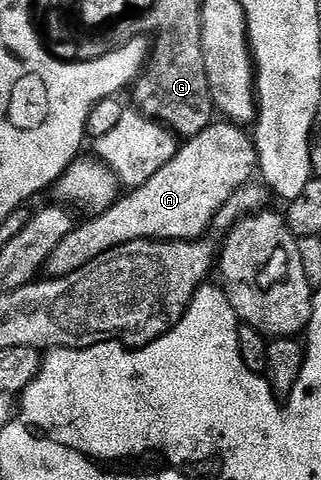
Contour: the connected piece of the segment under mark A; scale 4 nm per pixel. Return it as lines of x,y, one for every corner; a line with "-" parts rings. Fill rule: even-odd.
233,122
211,123
200,134
189,137
167,165
157,170
139,188
119,195
108,210
91,215
79,223
52,250
44,272
47,277
76,274
80,266
88,266
92,258
108,254
116,246
137,240
180,240
189,242
207,235
214,215
224,207
236,190
255,179
258,150
254,141

